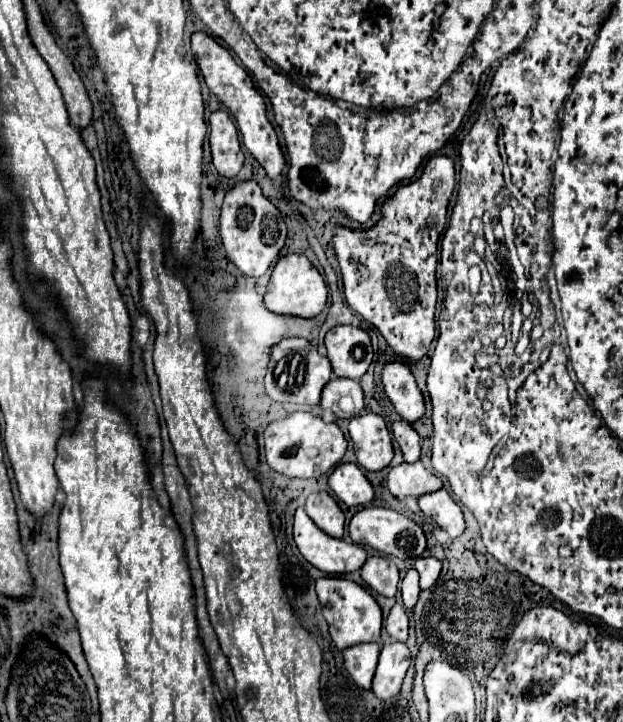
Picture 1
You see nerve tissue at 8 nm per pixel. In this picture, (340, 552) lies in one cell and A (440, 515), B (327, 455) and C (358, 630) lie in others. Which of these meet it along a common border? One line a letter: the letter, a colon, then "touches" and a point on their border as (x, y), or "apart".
A: apart
B: apart
C: touches (333, 575)

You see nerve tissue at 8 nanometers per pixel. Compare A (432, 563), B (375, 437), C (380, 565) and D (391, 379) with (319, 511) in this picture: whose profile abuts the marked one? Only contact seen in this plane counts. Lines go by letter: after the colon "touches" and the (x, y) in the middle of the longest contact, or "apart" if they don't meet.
A: apart
B: apart
C: apart
D: apart

